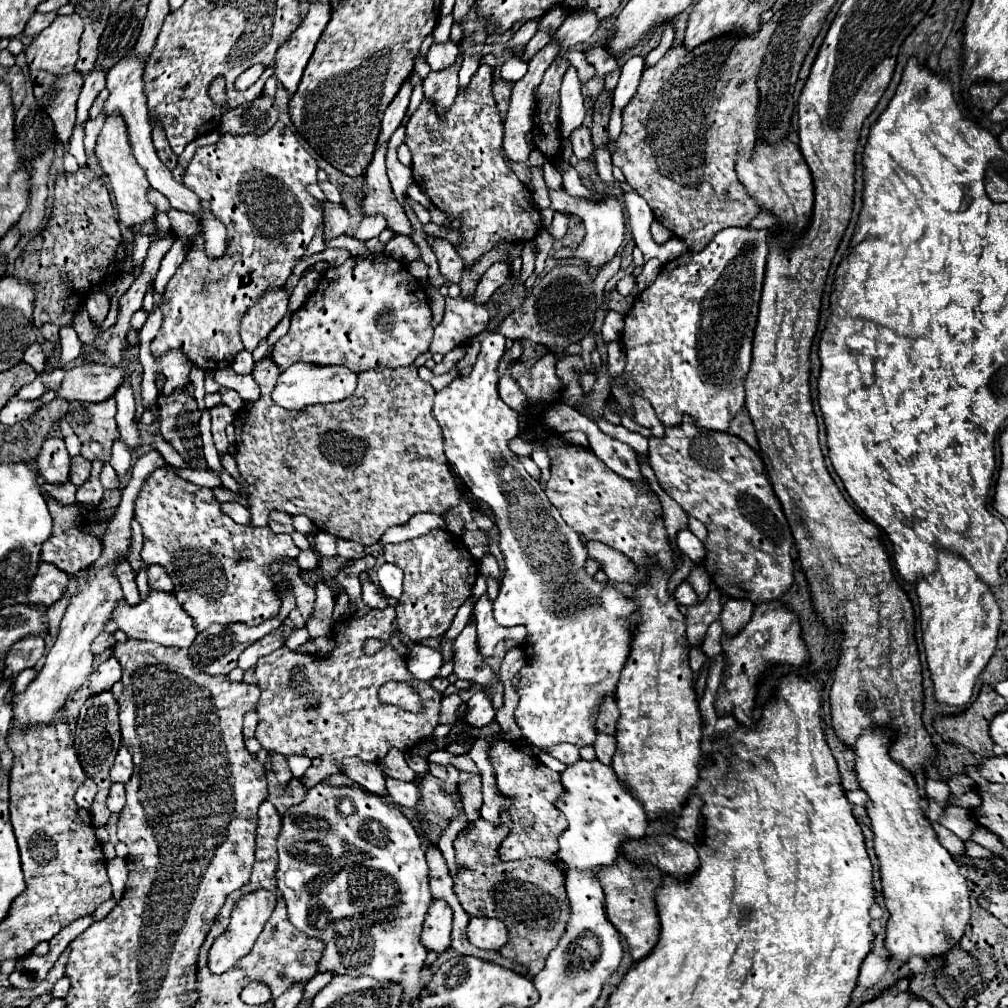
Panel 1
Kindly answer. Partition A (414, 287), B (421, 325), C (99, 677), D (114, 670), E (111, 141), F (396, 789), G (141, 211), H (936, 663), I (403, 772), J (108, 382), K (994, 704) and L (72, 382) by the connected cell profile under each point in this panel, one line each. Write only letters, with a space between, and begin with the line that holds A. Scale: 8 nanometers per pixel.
A B
C D
E G
F
H
I
J L
K

